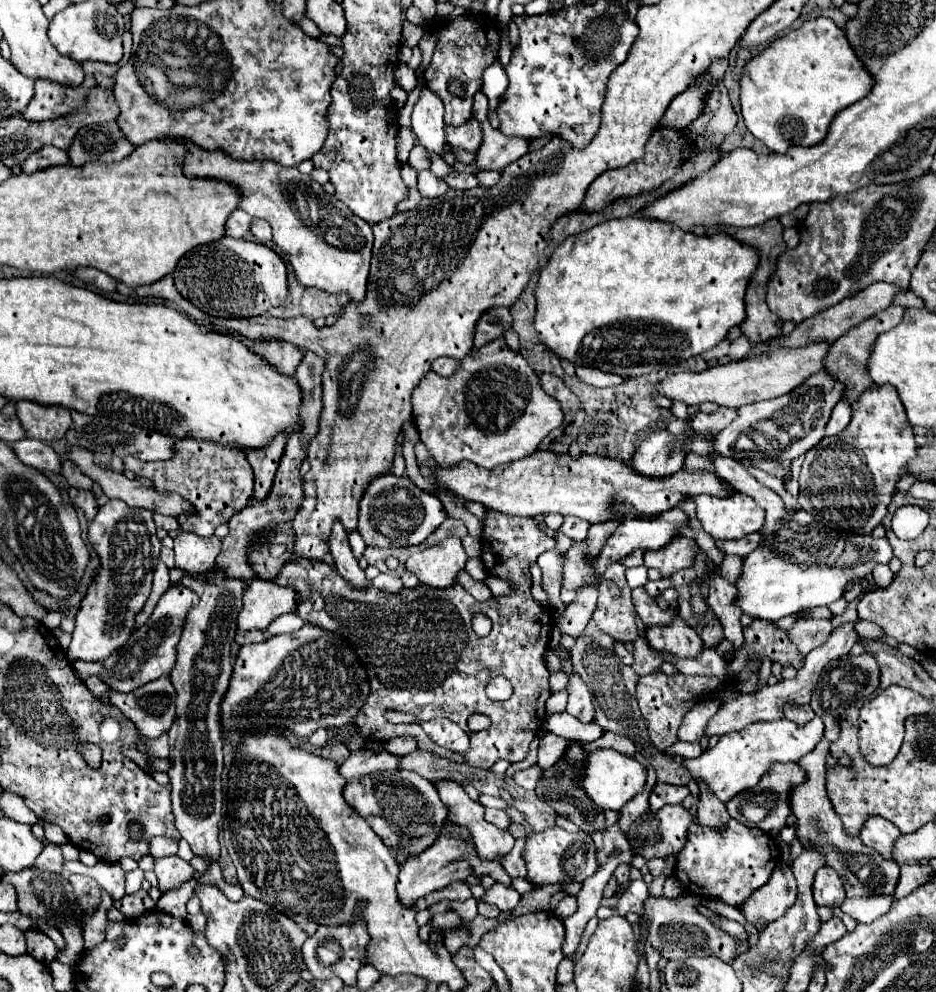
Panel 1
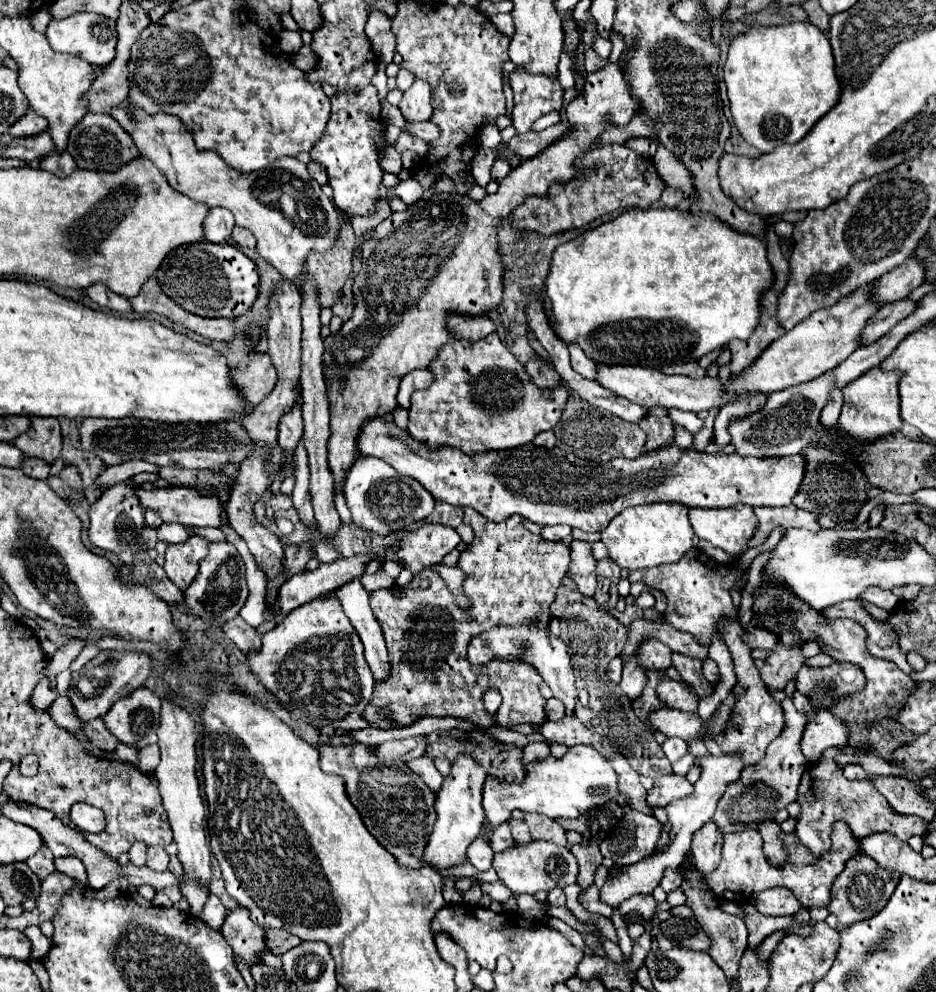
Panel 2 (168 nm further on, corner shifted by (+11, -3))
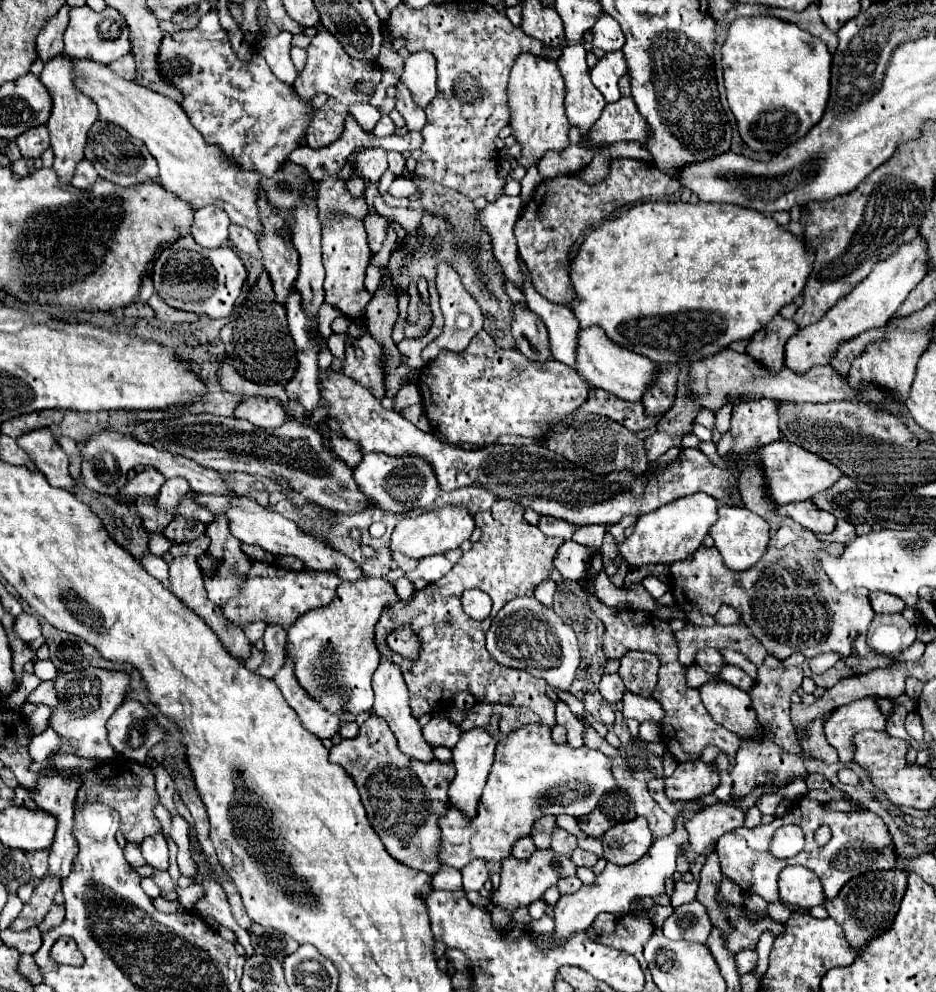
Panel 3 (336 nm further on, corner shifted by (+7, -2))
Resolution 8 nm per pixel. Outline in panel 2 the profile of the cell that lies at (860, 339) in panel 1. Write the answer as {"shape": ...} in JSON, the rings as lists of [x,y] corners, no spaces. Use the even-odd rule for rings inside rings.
{"shape":[[[910,297],[900,299],[896,303],[886,303],[866,325],[864,335],[862,335],[862,347],[874,343],[876,339],[884,337],[896,323],[900,323],[902,319],[906,319],[908,315],[912,315],[916,311],[916,301],[912,301]]]}

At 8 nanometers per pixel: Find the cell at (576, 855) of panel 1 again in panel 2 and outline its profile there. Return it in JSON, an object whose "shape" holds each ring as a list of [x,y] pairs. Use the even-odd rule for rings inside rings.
{"shape":[[[532,841],[528,845],[516,845],[512,851],[494,853],[492,867],[496,869],[500,881],[514,893],[514,895],[536,895],[538,891],[550,891],[554,887],[566,887],[576,883],[578,875],[578,863],[570,849],[556,847],[554,843],[544,841]]]}

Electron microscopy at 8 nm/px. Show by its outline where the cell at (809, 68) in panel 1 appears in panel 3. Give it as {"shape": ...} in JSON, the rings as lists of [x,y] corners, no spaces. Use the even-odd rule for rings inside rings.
{"shape":[[[774,16],[736,18],[722,46],[722,66],[730,110],[752,150],[784,150],[816,126],[826,110],[832,56],[820,38],[792,22]]]}

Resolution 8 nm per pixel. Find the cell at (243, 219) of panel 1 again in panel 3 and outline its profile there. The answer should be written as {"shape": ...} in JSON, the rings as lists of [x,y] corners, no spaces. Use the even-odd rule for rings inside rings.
{"shape":[[[204,206],[196,210],[192,236],[204,248],[220,248],[228,242],[230,218],[220,210],[220,206]]]}

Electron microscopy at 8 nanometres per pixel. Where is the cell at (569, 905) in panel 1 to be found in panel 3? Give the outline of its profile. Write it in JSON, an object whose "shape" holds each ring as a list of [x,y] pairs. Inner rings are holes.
{"shape":[[[562,878],[560,882],[558,882],[558,890],[560,890],[560,894],[574,894],[576,890],[580,890],[582,888],[582,882],[580,882],[580,878]]]}

